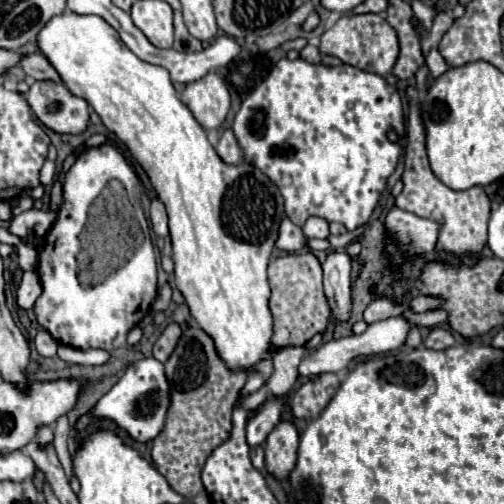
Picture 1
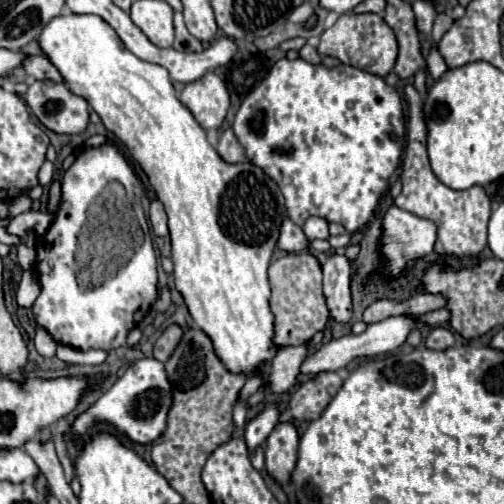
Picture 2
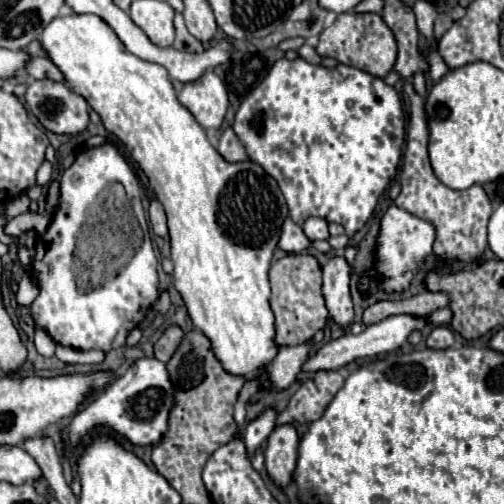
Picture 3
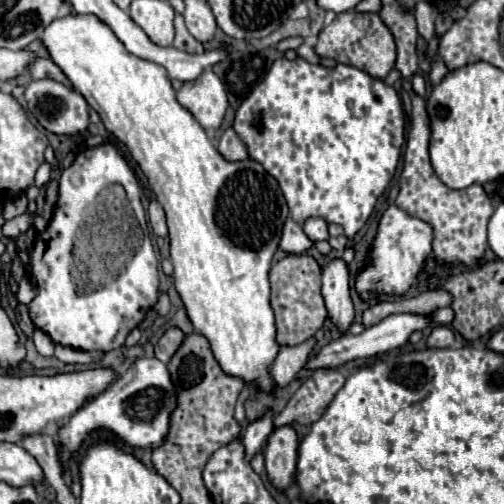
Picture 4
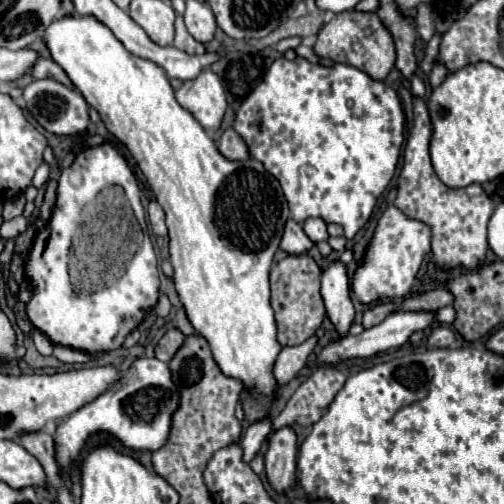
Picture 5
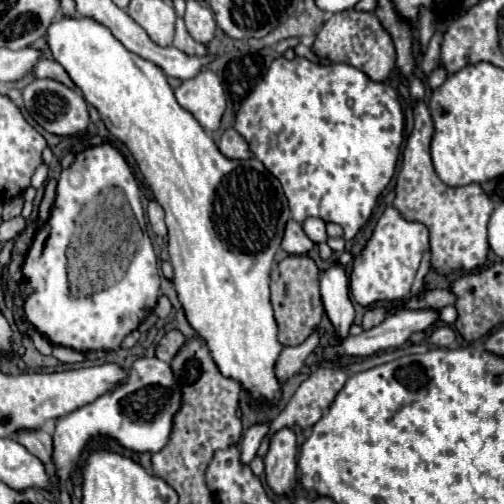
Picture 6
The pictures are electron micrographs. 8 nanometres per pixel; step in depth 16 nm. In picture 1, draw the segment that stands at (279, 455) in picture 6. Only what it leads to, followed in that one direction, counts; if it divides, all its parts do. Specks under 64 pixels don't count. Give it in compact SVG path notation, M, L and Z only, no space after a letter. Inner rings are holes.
M282 420L266 438L266 468L276 478L288 478L296 464L298 430L294 422Z

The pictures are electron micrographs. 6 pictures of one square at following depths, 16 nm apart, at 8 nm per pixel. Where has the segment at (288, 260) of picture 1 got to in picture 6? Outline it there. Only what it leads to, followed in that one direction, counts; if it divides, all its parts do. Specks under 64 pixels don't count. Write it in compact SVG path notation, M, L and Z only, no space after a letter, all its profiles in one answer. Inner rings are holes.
M308 254L288 256L276 264L270 274L270 290L272 290L272 308L278 324L278 340L282 346L298 346L302 344L322 322L324 304L318 292L320 278L318 266Z

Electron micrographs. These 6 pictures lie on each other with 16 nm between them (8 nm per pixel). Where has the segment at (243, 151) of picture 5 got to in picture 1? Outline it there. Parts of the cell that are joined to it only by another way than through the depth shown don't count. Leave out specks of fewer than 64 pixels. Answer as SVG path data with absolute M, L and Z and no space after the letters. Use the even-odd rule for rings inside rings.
M226 130L222 134L220 142L216 144L216 152L222 158L222 162L226 162L226 164L242 164L242 160L244 160L242 158L242 150L240 150L232 130Z

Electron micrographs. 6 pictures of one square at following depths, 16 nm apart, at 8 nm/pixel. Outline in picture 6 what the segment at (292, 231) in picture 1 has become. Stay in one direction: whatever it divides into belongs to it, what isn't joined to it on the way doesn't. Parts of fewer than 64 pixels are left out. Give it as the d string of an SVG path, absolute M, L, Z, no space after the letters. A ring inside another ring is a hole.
M288 220L282 236L282 250L286 250L288 254L306 254L312 250L312 246L314 242L304 234L302 226L294 220Z

